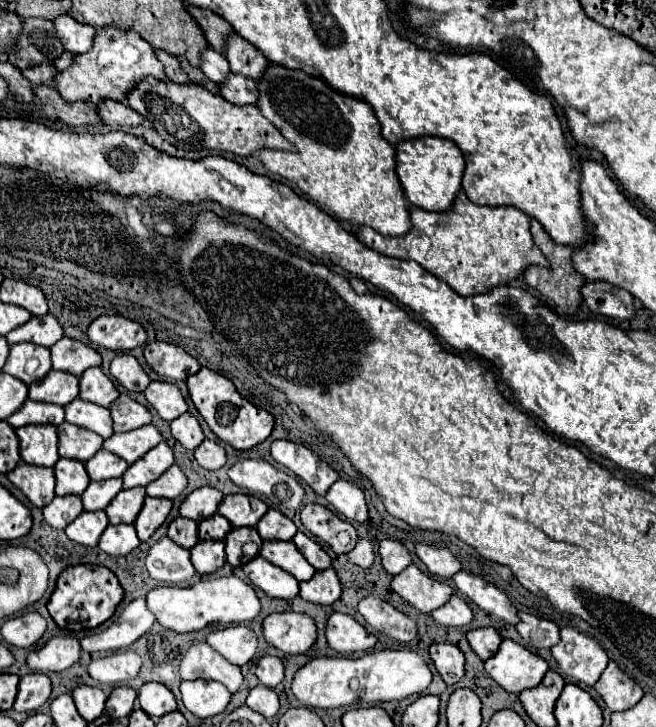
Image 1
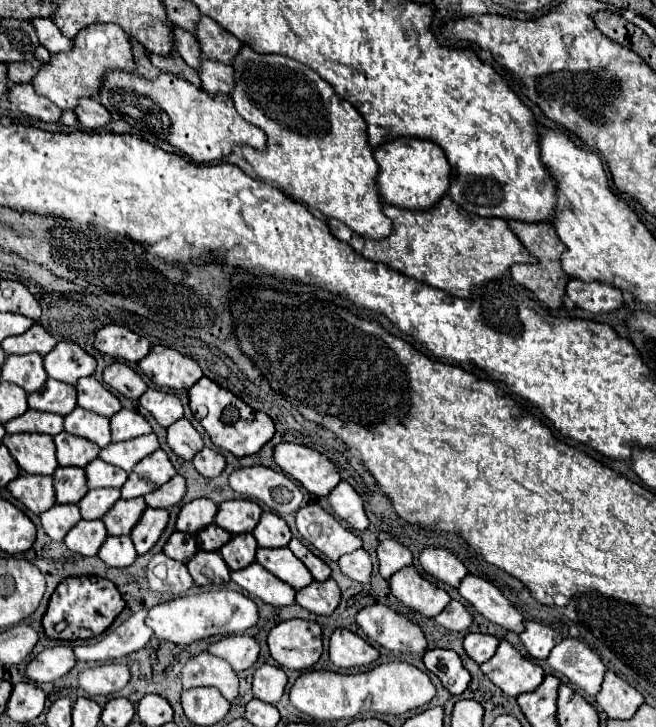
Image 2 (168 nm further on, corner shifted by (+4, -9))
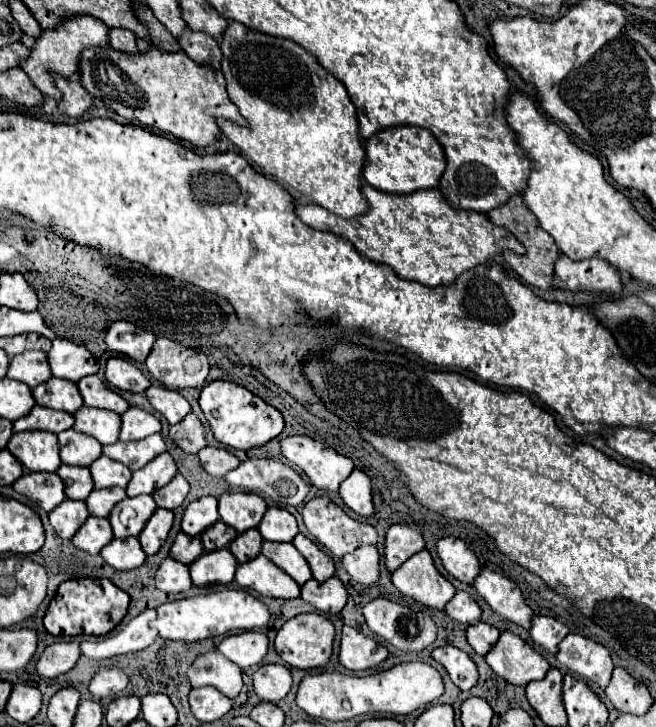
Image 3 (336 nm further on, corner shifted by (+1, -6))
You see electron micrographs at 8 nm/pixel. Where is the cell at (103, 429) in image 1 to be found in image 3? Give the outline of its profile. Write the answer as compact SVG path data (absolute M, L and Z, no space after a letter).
M80 407L74 413L74 431L92 435L102 445L110 445L118 441L120 431L120 415L108 409L92 409L92 407Z

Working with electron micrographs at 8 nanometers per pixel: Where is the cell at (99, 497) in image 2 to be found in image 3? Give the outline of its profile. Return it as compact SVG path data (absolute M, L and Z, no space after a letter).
M108 487L108 489L94 489L88 499L88 513L94 517L108 517L112 507L120 503L126 497L126 491L122 487Z

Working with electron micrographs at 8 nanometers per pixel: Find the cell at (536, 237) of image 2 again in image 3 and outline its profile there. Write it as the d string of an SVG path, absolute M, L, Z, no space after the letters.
M514 195L514 197L510 199L510 203L504 203L504 205L500 205L498 209L492 209L492 211L488 213L488 217L492 219L492 223L496 223L496 225L500 225L500 227L506 227L512 235L516 235L518 241L522 241L522 245L524 245L526 251L528 251L528 257L526 257L526 255L524 255L524 257L518 257L518 255L514 255L512 251L504 251L506 263L508 263L526 283L530 283L532 287L538 287L538 289L544 289L544 291L552 289L554 263L558 261L560 251L558 251L554 239L540 227L536 215L532 215L532 211L522 203L522 195Z

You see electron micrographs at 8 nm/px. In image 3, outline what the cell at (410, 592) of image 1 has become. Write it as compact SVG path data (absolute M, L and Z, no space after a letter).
M426 549L412 555L402 567L398 567L392 573L392 583L402 595L432 609L444 609L456 593L454 585L436 571Z

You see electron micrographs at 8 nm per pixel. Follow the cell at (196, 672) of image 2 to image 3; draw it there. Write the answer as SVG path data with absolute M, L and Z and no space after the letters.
M216 649L198 655L198 659L190 665L188 679L192 687L212 685L230 699L238 697L242 689L242 671Z

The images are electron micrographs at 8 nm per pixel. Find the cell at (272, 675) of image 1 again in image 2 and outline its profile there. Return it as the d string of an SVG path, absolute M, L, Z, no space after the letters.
M263 664L261 668L255 670L253 694L255 694L255 698L259 698L263 702L277 704L279 698L283 696L285 684L287 684L287 676L279 666Z

